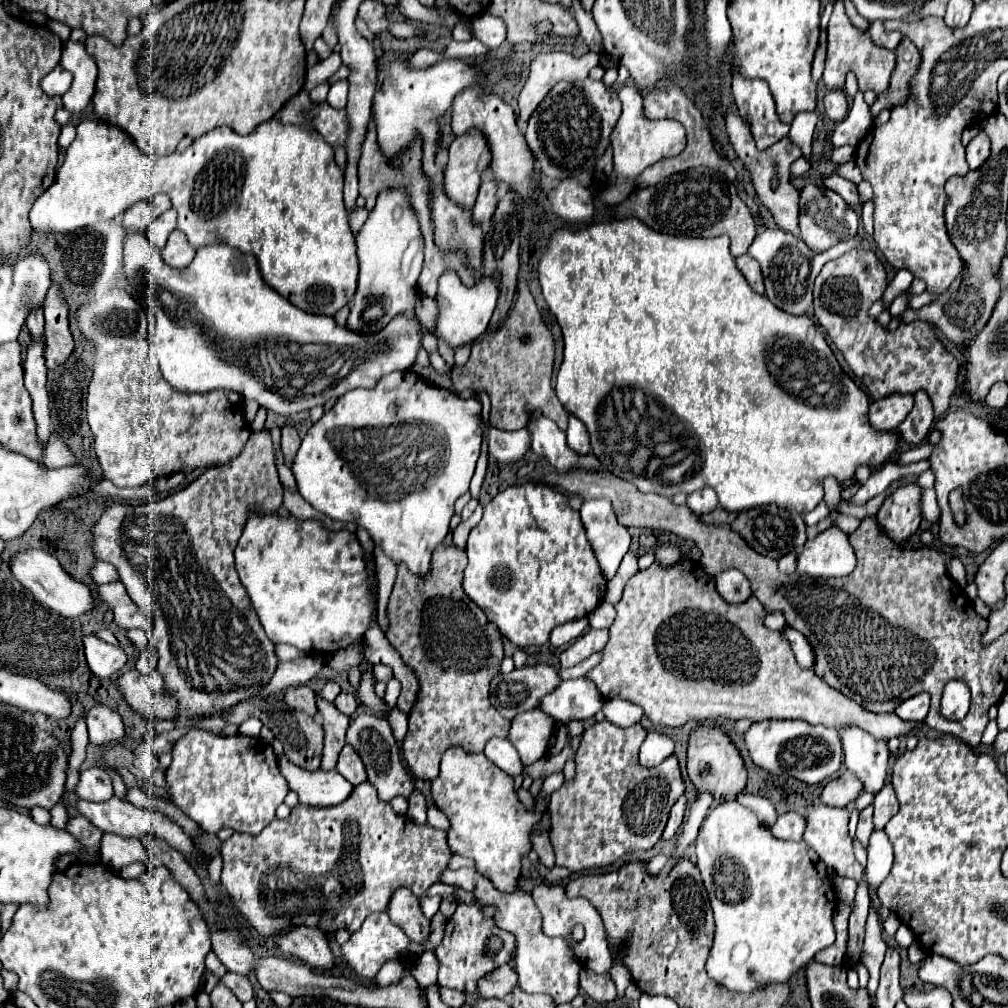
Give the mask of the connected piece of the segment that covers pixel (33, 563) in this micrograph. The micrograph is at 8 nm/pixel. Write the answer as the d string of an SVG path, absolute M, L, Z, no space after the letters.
M28 548L28 550L16 552L16 554L10 558L8 568L10 568L12 576L14 576L26 590L30 590L32 596L34 596L40 604L44 604L44 606L48 606L48 608L52 608L52 610L56 610L60 616L76 618L76 616L80 616L80 614L84 614L84 612L88 612L88 610L92 608L90 588L84 586L84 584L80 584L80 582L76 582L74 578L70 578L70 576L62 570L60 562L58 562L52 554L48 554L46 550Z

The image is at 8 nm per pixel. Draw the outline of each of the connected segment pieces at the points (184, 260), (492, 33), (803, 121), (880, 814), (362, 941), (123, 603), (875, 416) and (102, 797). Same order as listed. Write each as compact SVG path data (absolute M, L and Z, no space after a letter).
M180 230L172 232L166 246L162 248L162 258L172 268L186 268L192 262L194 254L196 254L196 250L190 246L190 242L186 240L186 236Z
M488 10L472 16L472 36L480 40L490 50L498 48L506 40L506 26L500 18L492 16Z
M802 112L790 124L788 138L802 148L806 160L810 160L810 150L812 150L812 138L814 138L816 122L818 122L816 112Z
M886 784L874 798L874 830L882 830L888 820L898 812L898 804L896 804L896 794L892 792L892 786Z
M374 912L370 914L362 928L352 932L350 940L344 942L340 946L342 958L348 964L348 968L360 976L360 978L374 978L378 974L378 970L382 968L384 962L388 960L406 960L408 962L408 952L410 952L410 938L404 934L404 930L396 924L392 924L392 920L388 918L388 914L384 912Z
M122 582L98 586L98 596L102 604L110 608L110 612L114 614L114 624L118 624L120 628L140 628L144 624L142 614L138 612L136 604L132 604Z
M888 394L870 404L870 424L876 430L894 430L900 422L904 422L912 406L912 394Z
M92 766L84 772L80 772L80 782L76 786L76 794L88 802L106 802L114 796L112 778L102 768Z

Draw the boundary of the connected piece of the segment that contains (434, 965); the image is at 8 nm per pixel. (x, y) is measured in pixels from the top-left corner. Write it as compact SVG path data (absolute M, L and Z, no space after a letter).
M424 952L412 966L412 976L416 978L416 982L420 986L432 986L436 984L436 978L438 978L438 968L440 968L440 962L438 962L438 956L434 952Z

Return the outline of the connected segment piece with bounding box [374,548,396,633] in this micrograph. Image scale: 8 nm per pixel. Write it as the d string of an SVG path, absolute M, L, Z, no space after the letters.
M380 548L374 550L374 556L376 556L376 578L378 578L377 620L385 633L388 629L386 604L388 604L388 596L390 596L394 580L396 580L396 564L386 560L384 552L380 552Z

